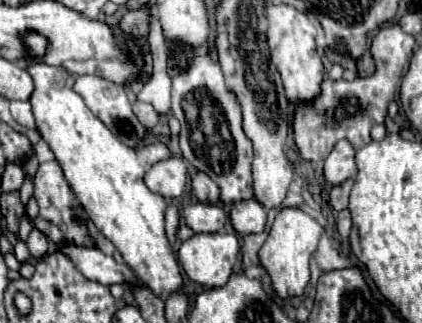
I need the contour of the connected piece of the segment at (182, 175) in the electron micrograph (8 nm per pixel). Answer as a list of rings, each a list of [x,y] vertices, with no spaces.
[[[177,157],[159,161],[145,175],[145,185],[153,193],[163,195],[165,199],[181,197],[181,193],[185,191],[185,183],[187,183],[187,167],[183,159],[177,159]]]

